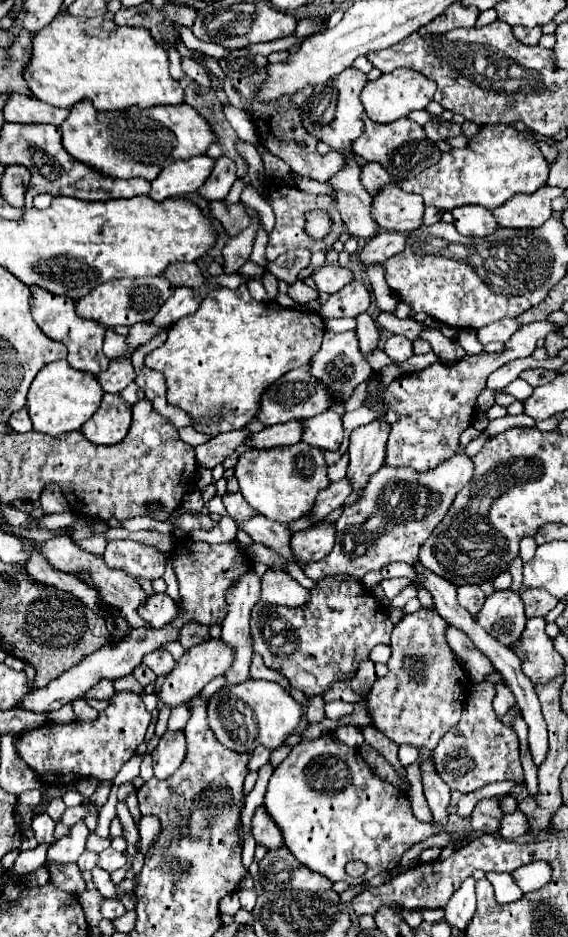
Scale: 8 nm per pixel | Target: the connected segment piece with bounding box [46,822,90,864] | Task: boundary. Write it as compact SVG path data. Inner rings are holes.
M78 822L72 826L70 834L66 838L56 840L48 852L46 852L46 860L48 864L70 864L76 862L78 856L84 852L86 848L86 838L88 838L90 830L86 828L84 822Z

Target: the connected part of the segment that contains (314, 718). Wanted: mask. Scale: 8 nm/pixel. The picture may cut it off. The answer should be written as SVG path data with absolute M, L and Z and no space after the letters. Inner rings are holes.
M318 696L318 698L308 698L306 722L308 722L308 724L318 724L322 718L324 718L324 700L322 700L322 696Z

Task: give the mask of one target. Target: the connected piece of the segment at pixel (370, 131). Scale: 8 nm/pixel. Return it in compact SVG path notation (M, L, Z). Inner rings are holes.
M364 114L364 124L366 124L366 130L362 132L360 138L356 138L356 142L352 142L352 150L358 156L366 158L368 162L382 164L396 182L404 182L404 180L420 174L428 166L436 164L440 154L442 154L438 150L438 146L426 138L422 126L408 120L408 118L400 118L400 120L390 122L390 124L378 124L378 122L372 122Z

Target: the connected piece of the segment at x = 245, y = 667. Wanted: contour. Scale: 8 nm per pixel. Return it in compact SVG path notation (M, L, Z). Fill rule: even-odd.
M250 570L248 574L244 574L230 590L228 590L228 614L222 622L222 640L228 642L234 652L236 652L236 658L234 658L234 664L232 668L226 672L226 688L228 686L236 686L240 682L246 682L250 680L250 662L252 662L252 634L250 634L250 612L254 608L254 604L260 600L260 578L256 576L254 570Z

